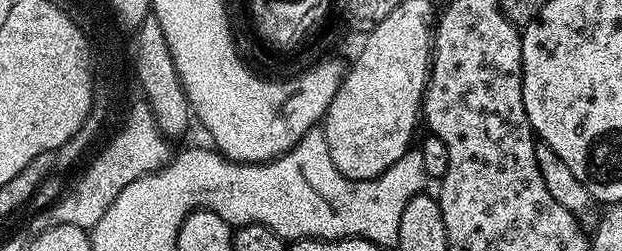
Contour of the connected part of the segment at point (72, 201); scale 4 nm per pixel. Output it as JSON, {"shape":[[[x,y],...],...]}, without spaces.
{"shape":[[[136,108],[129,127],[117,141],[114,141],[111,149],[108,151],[101,149],[97,153],[98,157],[82,171],[81,178],[73,185],[73,190],[58,205],[34,215],[32,230],[34,234],[42,233],[44,229],[56,225],[74,225],[86,231],[93,230],[95,223],[103,219],[103,211],[107,211],[107,207],[115,203],[119,191],[123,191],[127,183],[135,183],[135,179],[161,168],[170,161],[171,158],[165,154],[165,144],[153,128],[152,118],[146,112],[146,108]]]}

